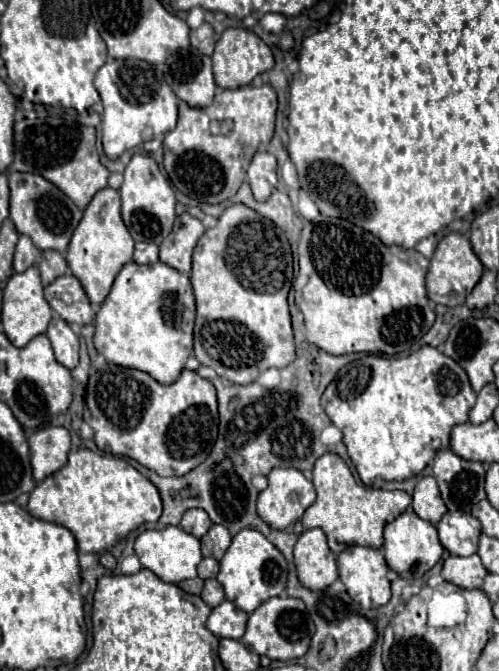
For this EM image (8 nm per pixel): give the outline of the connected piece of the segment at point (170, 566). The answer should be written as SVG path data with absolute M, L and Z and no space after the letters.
M166 527L160 531L144 531L142 535L138 535L138 539L134 543L134 551L136 551L142 567L154 571L166 583L180 583L186 579L194 579L196 567L202 561L200 539L196 539L194 535L186 533L180 527Z

